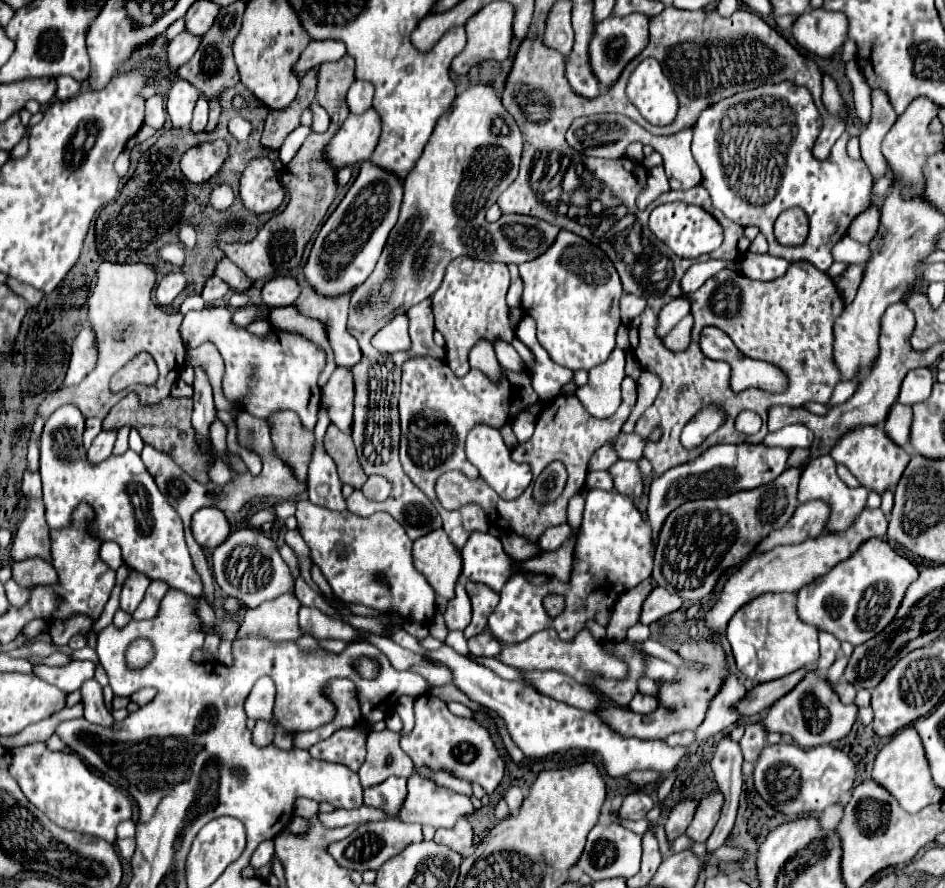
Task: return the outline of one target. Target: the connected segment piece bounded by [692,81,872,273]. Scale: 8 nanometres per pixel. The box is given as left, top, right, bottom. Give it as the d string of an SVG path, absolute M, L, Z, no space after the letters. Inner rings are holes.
M782 81L780 85L762 85L752 91L736 93L704 109L694 127L692 143L694 159L698 167L702 167L702 187L710 193L712 205L716 209L720 209L724 215L728 215L730 221L738 225L756 225L768 239L768 255L782 257L786 261L806 259L820 271L828 273L830 265L834 263L832 247L848 233L850 223L870 205L872 175L864 161L854 161L846 155L846 133L840 137L840 141L836 141L826 161L816 161L812 157L812 145L818 133L820 115L808 89L792 85L790 81ZM790 207L800 207L810 217L810 235L800 247L782 247L774 241L774 221L780 211Z

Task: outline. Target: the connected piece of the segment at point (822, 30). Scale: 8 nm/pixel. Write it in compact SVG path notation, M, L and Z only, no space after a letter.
M810 9L802 13L792 29L792 37L800 47L818 57L830 57L840 51L848 33L848 19L844 13L832 13L826 9Z

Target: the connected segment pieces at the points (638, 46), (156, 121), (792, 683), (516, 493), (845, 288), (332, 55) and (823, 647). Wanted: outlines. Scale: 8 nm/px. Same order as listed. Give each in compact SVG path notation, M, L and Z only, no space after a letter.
M644 15L608 17L594 27L594 35L592 35L590 49L588 49L588 63L592 67L594 77L602 85L602 89L608 89L618 81L624 67L644 51L644 47L648 45L648 39L650 39L648 19Z
M158 91L146 101L146 123L154 129L162 129L166 121L166 109L164 109L164 93Z
M804 667L782 679L774 679L774 681L756 685L752 691L748 691L748 701L744 701L744 705L740 705L740 709L744 709L744 717L756 715L756 713L772 707L780 697L790 693L806 677L806 673L808 673L808 669Z
M476 425L470 429L466 437L466 457L472 465L478 467L480 475L486 479L486 483L502 497L502 499L516 499L524 493L524 489L532 481L532 469L528 463L512 463L510 461L510 449L504 445L502 435L498 429L490 425Z
M850 265L848 271L842 275L842 279L838 281L836 287L840 289L842 299L844 299L846 305L856 297L856 291L860 287L860 281L862 281L862 267L860 265Z
M324 39L324 41L310 41L308 47L302 51L300 59L294 65L294 73L302 77L308 69L320 67L326 61L340 61L340 57L346 55L344 43L334 41L334 39Z
M820 631L820 659L818 659L818 671L824 673L828 671L828 667L836 661L836 657L840 655L840 641L826 633L826 631Z

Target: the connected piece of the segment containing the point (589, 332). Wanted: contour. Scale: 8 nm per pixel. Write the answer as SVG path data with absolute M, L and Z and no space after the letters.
M560 231L556 243L548 253L540 255L536 261L520 265L520 277L524 281L524 295L522 295L522 307L524 313L530 315L536 321L538 329L538 341L548 349L548 355L558 365L570 369L570 371L590 371L592 367L604 363L608 355L614 351L616 345L616 329L620 325L620 309L618 301L622 297L622 285L620 277L612 265L612 261L606 257L606 253L582 239L580 235L572 231Z

